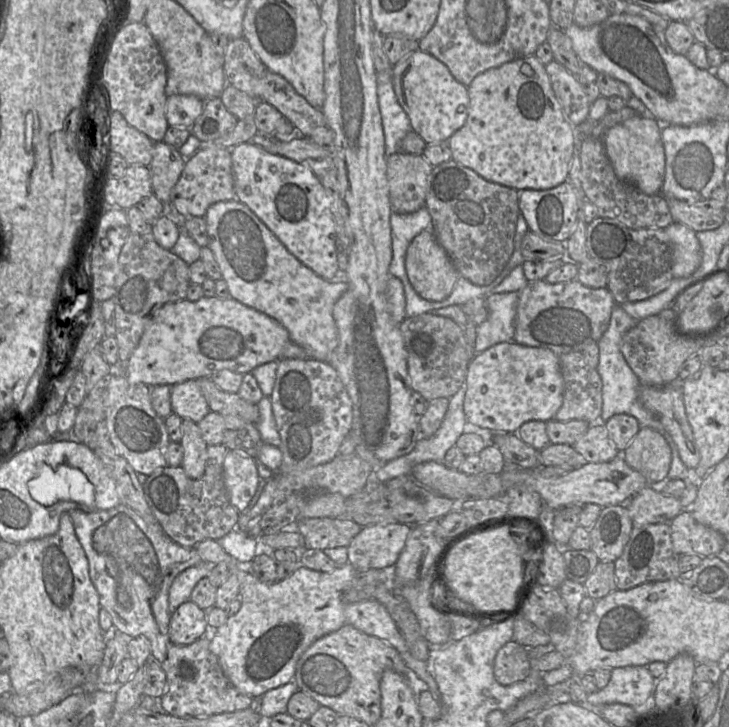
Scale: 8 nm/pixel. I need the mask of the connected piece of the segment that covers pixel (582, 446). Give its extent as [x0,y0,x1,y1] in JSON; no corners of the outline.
[572,423,622,463]

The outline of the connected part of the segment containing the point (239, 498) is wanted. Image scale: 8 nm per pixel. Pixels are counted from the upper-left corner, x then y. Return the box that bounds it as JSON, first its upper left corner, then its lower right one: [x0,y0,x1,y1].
[223,450,259,513]

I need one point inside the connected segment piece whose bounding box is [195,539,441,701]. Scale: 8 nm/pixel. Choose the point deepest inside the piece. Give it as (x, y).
(258, 648)

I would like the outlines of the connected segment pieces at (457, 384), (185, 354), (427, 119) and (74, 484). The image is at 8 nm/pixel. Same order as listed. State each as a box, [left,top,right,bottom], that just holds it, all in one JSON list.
[[400,312,474,401],[126,296,290,387],[391,48,467,145],[27,463,94,509]]

